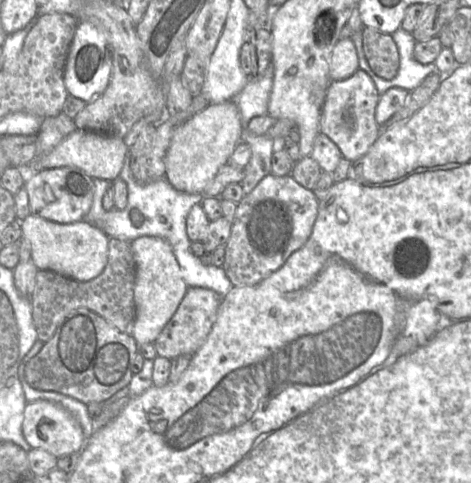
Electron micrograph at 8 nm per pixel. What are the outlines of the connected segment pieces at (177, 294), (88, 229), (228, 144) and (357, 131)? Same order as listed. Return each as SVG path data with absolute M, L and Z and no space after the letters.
M141 236L130 242L135 263L135 321L131 336L138 345L153 344L189 288L170 244L159 237Z
M29 214L20 221L20 228L30 243L31 260L38 270L50 270L76 281L89 281L98 276L107 263L109 237L85 220L60 224Z
M233 100L209 104L174 130L165 156L165 178L178 191L204 194L218 170L227 164L242 132L240 113Z
M361 69L348 79L331 81L328 86L320 116L319 132L330 138L340 149L342 157L351 163L359 161L380 135L381 128L375 119L379 97L373 80Z

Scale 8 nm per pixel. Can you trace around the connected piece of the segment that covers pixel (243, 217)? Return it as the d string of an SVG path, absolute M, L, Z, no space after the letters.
M269 173L237 203L231 233L225 244L222 268L233 286L259 283L277 271L309 239L318 215L319 200L291 175Z

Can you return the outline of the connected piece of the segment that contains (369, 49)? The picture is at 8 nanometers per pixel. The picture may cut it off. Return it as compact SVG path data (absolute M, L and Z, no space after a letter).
M363 27L362 34L364 55L372 71L385 80L395 78L400 58L392 36L371 27Z

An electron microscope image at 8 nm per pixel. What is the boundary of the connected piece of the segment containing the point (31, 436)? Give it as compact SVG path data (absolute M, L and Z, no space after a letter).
M45 400L26 404L22 434L31 448L45 450L56 458L80 453L86 443L82 428L73 415L58 404Z

